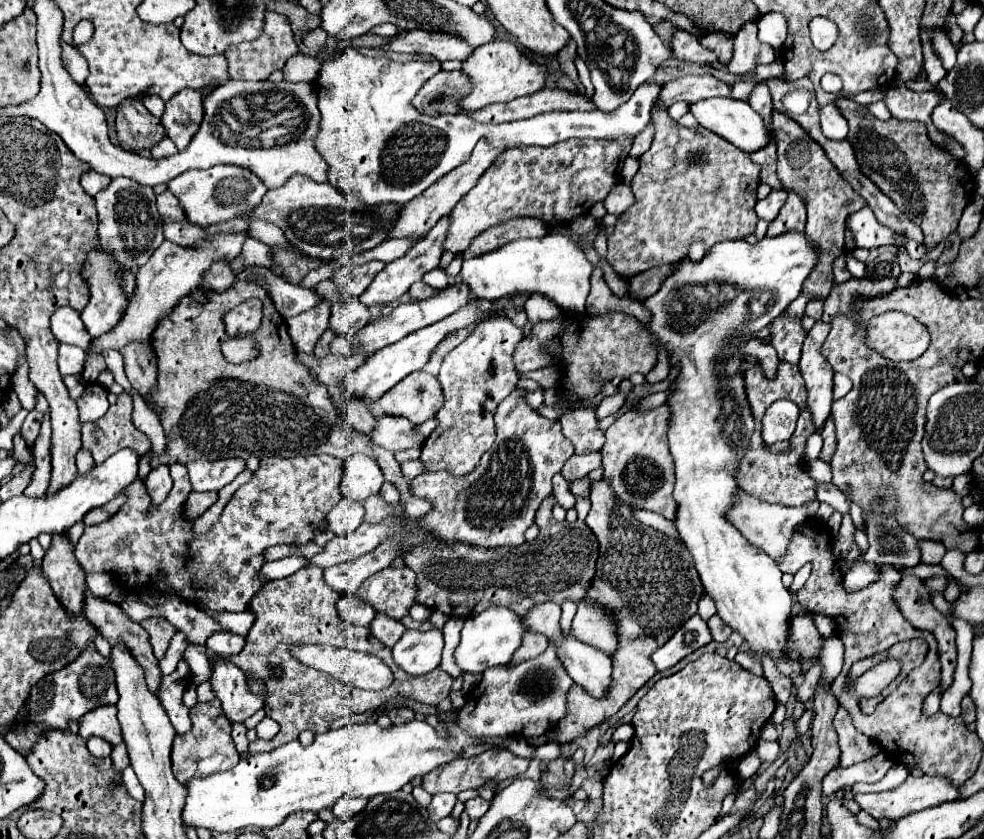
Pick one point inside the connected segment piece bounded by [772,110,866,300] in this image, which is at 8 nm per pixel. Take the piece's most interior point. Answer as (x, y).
(803, 167)

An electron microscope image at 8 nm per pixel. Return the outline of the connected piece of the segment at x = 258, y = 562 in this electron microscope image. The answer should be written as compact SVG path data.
M320 454L320 456L298 456L298 458L262 458L262 460L260 460L260 468L254 472L252 480L246 482L246 484L242 484L242 486L234 492L232 500L224 506L224 510L222 510L218 522L216 522L206 534L196 534L196 532L194 532L194 520L188 520L188 518L182 516L184 502L186 502L186 498L188 498L188 492L192 490L188 470L186 470L184 464L170 464L170 474L172 474L174 486L172 486L168 498L166 498L160 506L154 506L154 504L152 504L152 500L150 500L150 496L148 496L148 492L146 492L146 486L144 486L140 480L132 482L132 484L122 492L122 494L126 494L126 502L120 506L120 510L118 510L112 518L108 518L108 520L102 522L102 524L84 528L84 534L80 536L74 554L76 554L78 564L80 564L86 572L106 572L106 574L112 574L112 576L116 578L116 584L118 584L120 588L122 588L122 586L128 586L128 588L132 588L134 592L142 592L142 586L152 586L152 584L156 584L158 578L160 578L160 574L162 574L168 594L172 594L172 590L174 590L176 596L184 598L184 600L190 602L190 604L196 604L198 608L202 608L202 610L204 610L206 614L210 614L210 616L220 614L220 612L244 612L244 610L248 610L252 596L256 596L256 594L262 590L264 582L266 582L266 578L260 578L260 568L262 568L262 564L266 562L266 560L264 560L264 552L266 552L270 546L278 546L278 544L298 544L298 546L300 546L300 544L312 542L312 538L314 538L314 534L316 534L316 530L318 530L318 522L324 520L324 514L328 514L330 508L342 498L342 494L340 494L340 490L338 490L340 478L342 478L342 460L330 458L328 454Z

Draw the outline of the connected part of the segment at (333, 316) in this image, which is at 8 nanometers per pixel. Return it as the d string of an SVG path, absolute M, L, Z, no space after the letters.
M332 280L320 282L315 290L322 298L330 300L329 328L332 328L336 334L342 336L355 334L370 320L370 310L357 297L339 291Z

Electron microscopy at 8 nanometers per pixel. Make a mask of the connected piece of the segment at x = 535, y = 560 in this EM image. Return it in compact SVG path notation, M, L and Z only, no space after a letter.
M540 506L536 524L540 526L540 536L534 540L534 544L524 542L518 548L478 548L462 542L446 544L434 534L418 532L420 526L414 522L388 516L380 524L364 522L354 534L330 540L322 554L310 558L308 566L328 568L340 562L352 562L374 550L392 534L402 542L406 566L412 568L418 576L416 602L430 610L440 610L448 618L470 618L486 610L488 606L506 606L522 616L542 602L580 602L590 588L590 578L594 578L598 540L580 520L576 520L574 524L556 522L550 506Z

